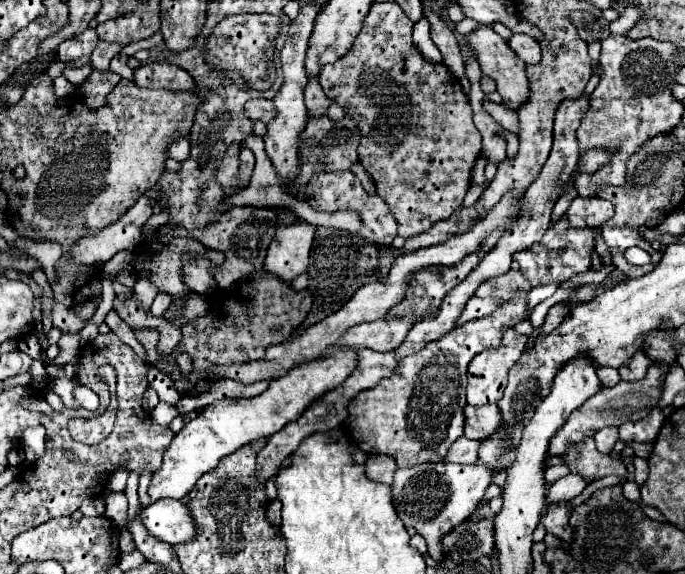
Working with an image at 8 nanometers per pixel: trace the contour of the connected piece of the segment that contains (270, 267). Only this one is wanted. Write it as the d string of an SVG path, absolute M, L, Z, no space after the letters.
M300 218L292 226L280 226L268 246L266 270L284 282L292 282L298 274L306 272L314 232L316 228Z

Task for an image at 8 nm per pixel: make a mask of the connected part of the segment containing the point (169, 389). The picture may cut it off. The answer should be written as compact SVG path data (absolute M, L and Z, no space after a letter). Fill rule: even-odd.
M150 366L150 370L148 370L148 382L158 392L158 396L160 396L162 402L168 402L168 404L176 404L178 402L180 394L176 392L174 382L172 382L172 378L168 374L164 374L158 368Z

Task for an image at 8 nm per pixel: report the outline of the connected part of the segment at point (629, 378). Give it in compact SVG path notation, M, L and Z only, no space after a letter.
M638 350L632 360L624 366L620 366L620 378L626 380L626 382L636 382L636 380L642 380L646 376L646 370L648 366L652 364L652 360L648 360L648 356L644 356L642 350Z

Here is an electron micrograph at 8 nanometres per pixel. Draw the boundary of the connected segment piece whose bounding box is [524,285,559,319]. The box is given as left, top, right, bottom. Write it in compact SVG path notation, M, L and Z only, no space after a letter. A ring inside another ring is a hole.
M546 285L532 288L527 296L527 310L524 315L524 319L528 319L535 308L545 298L552 296L558 289L558 285Z

